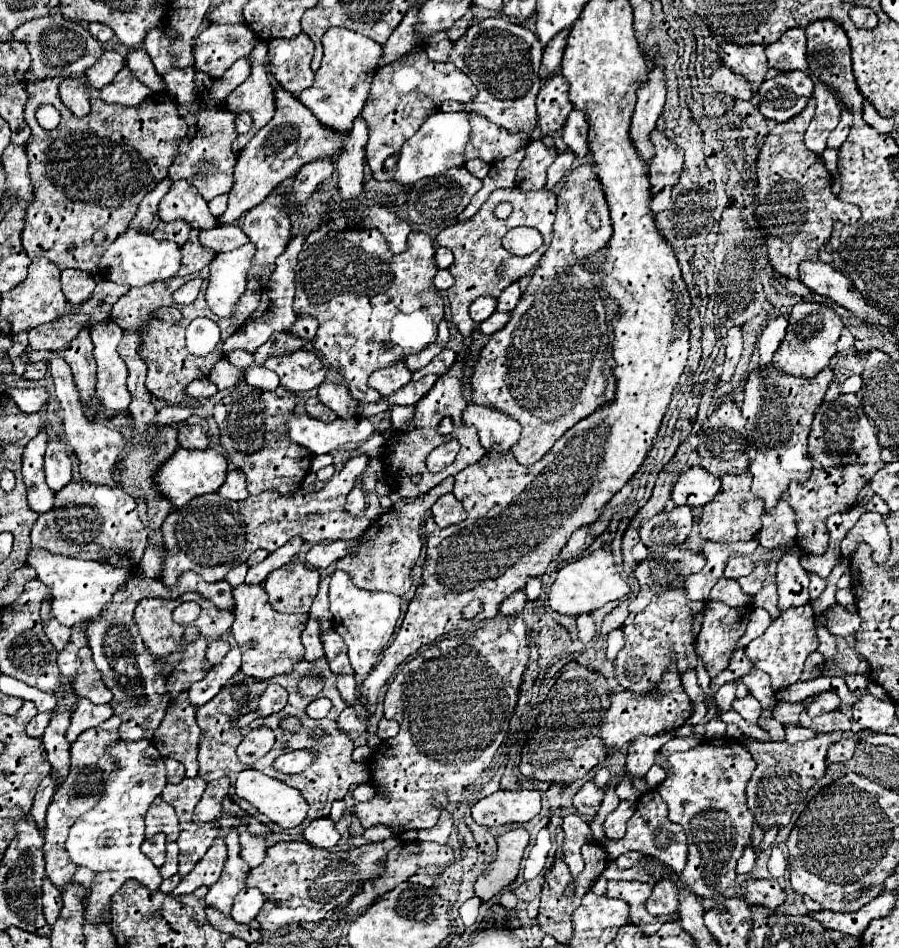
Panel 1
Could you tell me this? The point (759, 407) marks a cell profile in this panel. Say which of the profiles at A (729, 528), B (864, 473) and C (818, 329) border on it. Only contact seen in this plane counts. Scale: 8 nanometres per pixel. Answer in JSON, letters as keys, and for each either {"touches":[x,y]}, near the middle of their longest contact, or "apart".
{"A":{"touches":[753,493]},"B":{"touches":[807,453]},"C":{"touches":[795,375]}}

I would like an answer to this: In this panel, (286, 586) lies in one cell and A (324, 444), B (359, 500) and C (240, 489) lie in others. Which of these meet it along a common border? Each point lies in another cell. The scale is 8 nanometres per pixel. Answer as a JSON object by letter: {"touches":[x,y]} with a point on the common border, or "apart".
{"A":"apart","B":"apart","C":"apart"}

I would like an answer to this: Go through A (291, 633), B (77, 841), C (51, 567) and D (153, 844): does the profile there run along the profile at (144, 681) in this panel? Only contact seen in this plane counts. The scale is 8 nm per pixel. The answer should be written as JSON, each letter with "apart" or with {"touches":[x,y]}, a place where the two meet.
{"A":{"touches":[234,599]},"B":{"touches":[135,740]},"C":{"touches":[109,601]},"D":"apart"}

